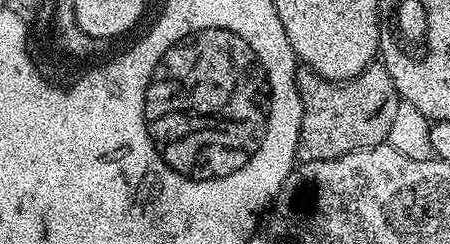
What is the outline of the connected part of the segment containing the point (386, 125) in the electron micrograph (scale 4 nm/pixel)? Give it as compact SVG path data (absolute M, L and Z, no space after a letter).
M382 62L371 63L352 80L342 82L326 80L312 71L306 75L300 75L297 80L303 103L300 161L341 158L357 150L387 143L387 135L393 126L393 118L397 118L397 106L401 101L399 91L393 86L393 78L389 78L389 70L385 70Z

